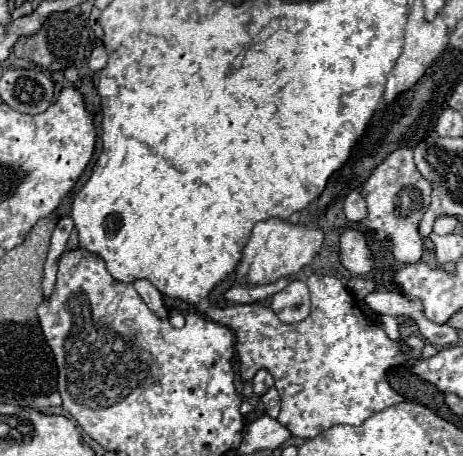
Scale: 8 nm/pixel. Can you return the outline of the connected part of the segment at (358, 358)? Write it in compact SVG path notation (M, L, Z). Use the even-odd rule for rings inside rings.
M312 274L308 280L308 288L312 294L312 314L298 324L282 324L276 314L262 304L232 304L226 308L210 308L206 314L218 324L228 326L236 336L236 350L240 354L240 372L244 380L254 378L256 370L266 368L274 380L276 390L280 392L282 410L278 414L278 422L290 430L292 436L298 438L316 438L320 432L336 426L336 424L352 424L360 426L372 414L404 402L406 398L390 388L386 382L386 373L390 368L404 364L410 358L421 358L424 342L418 336L408 336L404 340L390 340L386 332L370 322L362 310L356 306L356 300L348 292L342 280L330 274ZM402 346L410 348L410 354L400 352Z

